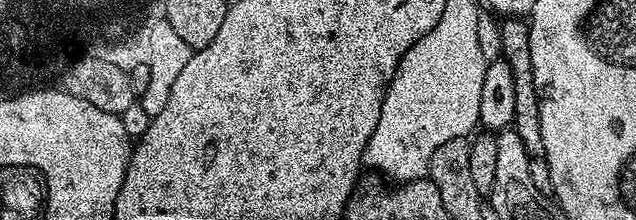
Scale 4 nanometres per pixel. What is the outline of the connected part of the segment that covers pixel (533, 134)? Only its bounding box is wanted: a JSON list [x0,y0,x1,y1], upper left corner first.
[500,17,552,195]

